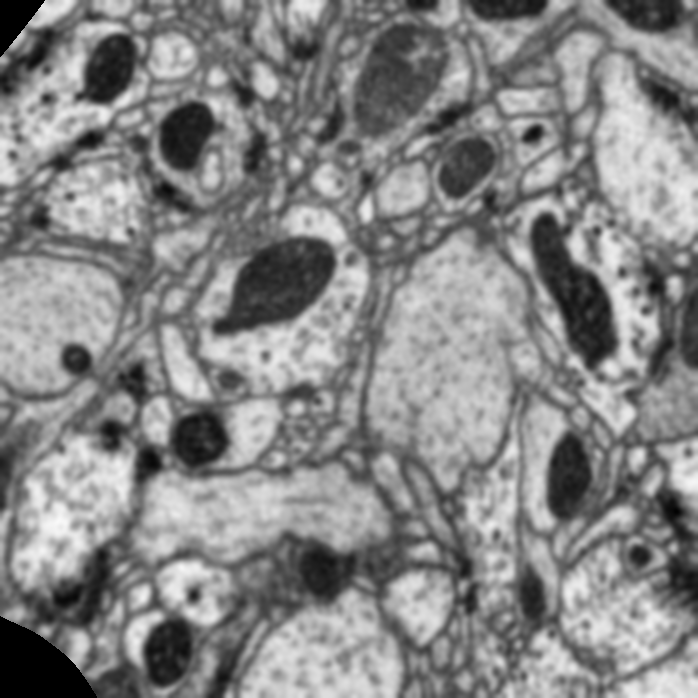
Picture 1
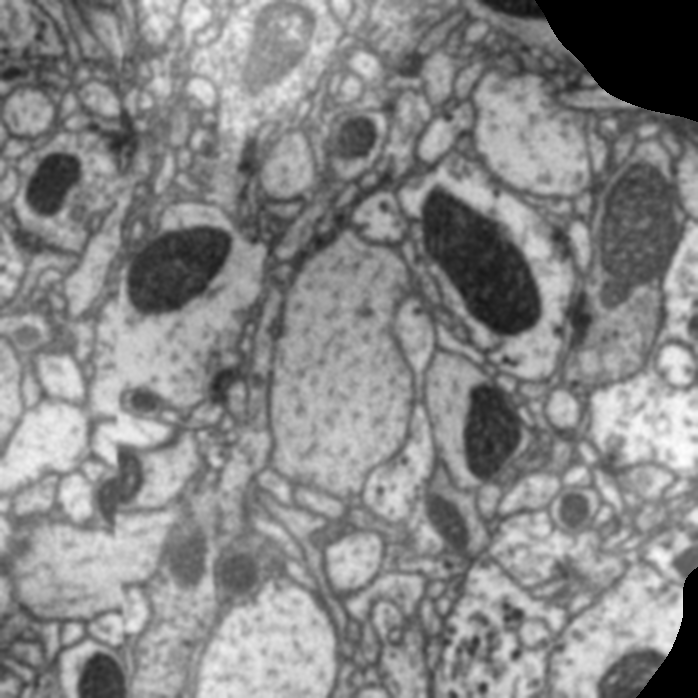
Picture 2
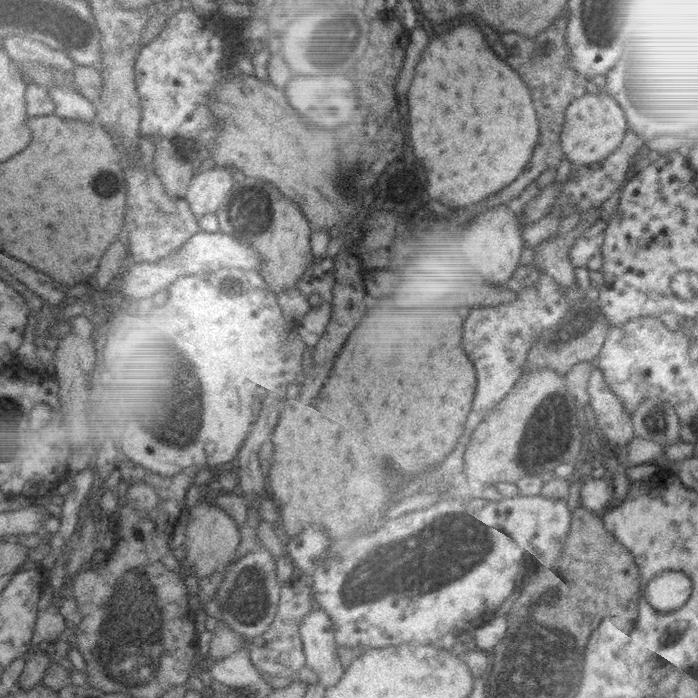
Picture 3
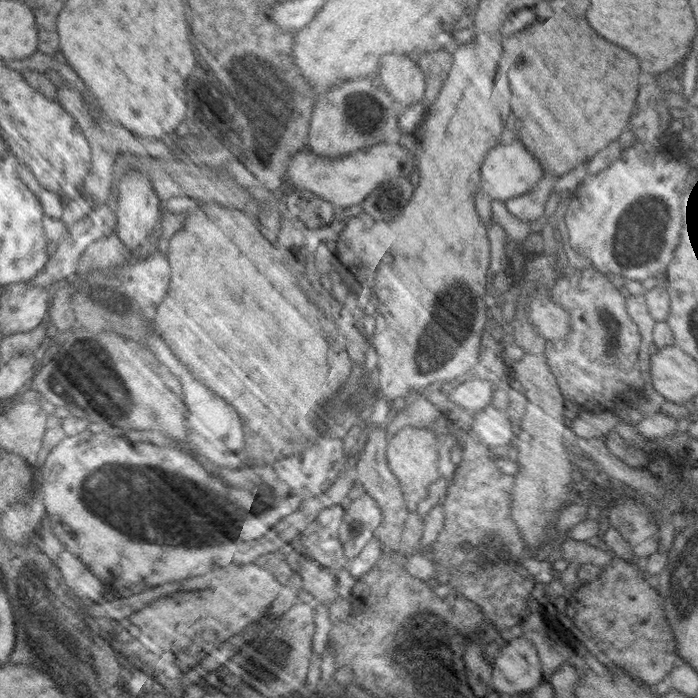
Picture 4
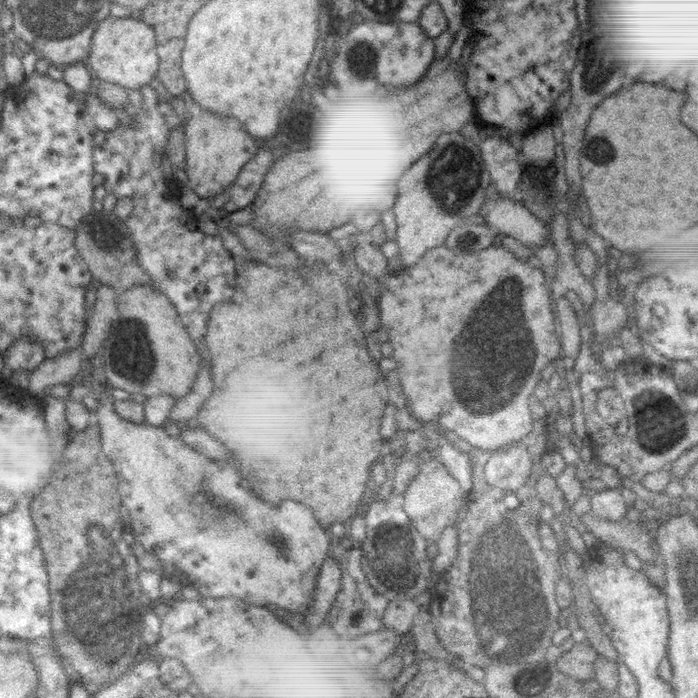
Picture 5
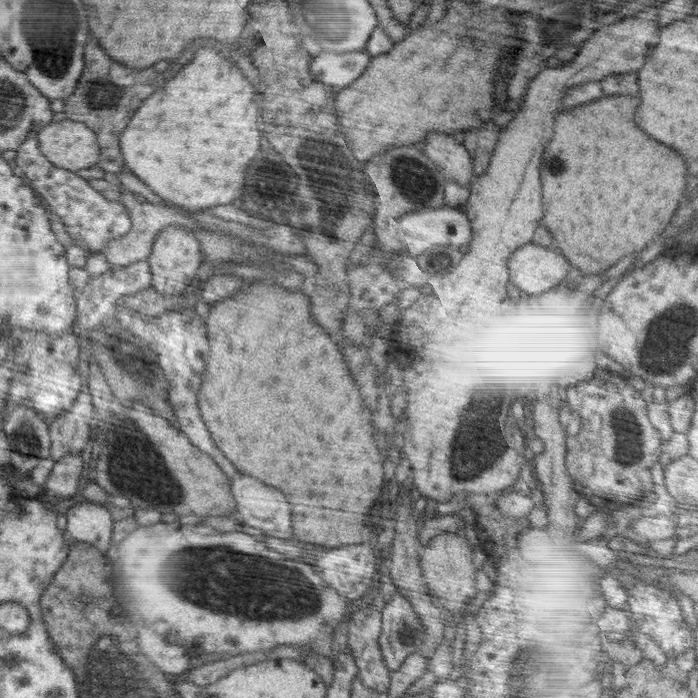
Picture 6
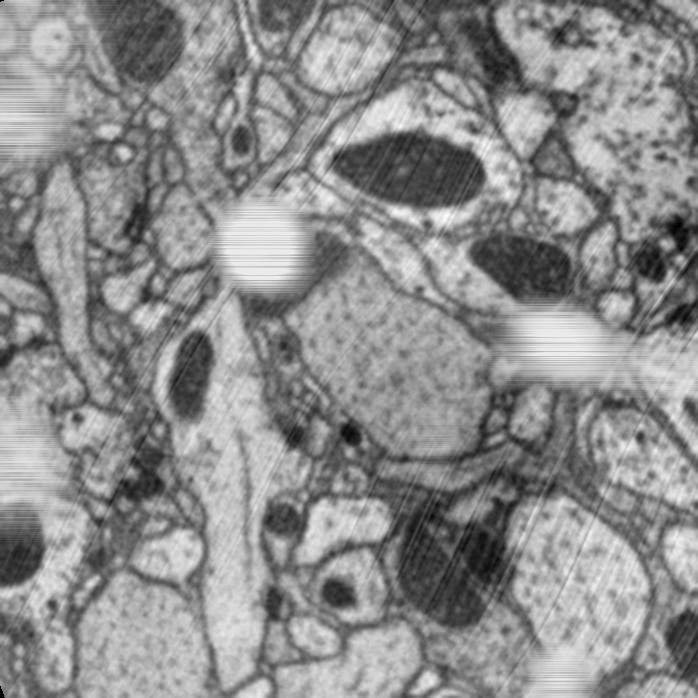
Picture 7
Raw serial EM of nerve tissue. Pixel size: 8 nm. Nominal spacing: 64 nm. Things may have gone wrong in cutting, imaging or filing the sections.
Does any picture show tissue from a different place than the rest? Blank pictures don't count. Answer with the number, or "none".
none

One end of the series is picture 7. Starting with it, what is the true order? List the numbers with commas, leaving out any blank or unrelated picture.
7, 4, 6, 2, 3, 1, 5

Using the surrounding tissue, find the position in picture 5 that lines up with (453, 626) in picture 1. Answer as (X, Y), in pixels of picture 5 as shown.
(174, 168)

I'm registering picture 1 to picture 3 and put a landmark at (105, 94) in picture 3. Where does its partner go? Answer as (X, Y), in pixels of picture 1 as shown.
(19, 427)

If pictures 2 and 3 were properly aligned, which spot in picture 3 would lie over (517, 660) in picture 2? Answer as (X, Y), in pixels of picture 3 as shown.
(686, 255)

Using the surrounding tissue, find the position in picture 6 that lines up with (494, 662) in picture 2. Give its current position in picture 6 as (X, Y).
(1, 237)

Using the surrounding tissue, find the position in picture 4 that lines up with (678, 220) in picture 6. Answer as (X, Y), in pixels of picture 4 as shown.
(638, 117)

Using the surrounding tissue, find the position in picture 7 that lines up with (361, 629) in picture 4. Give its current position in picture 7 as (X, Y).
(208, 41)

